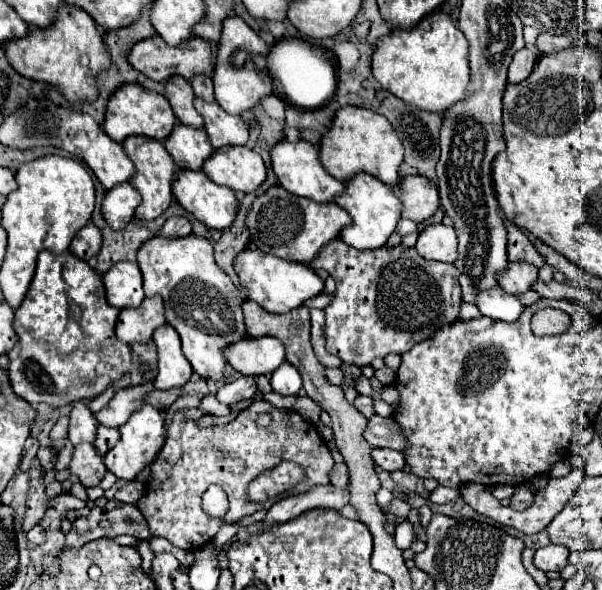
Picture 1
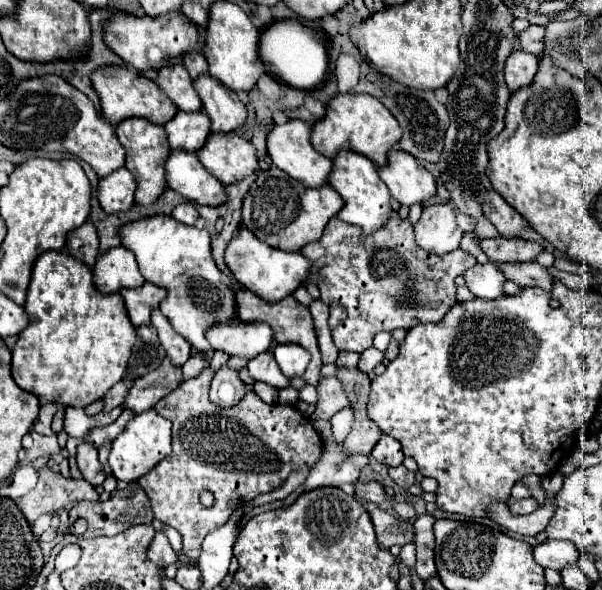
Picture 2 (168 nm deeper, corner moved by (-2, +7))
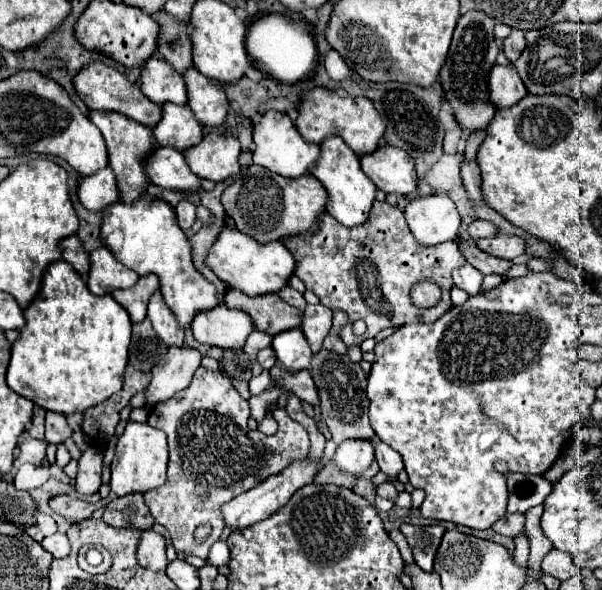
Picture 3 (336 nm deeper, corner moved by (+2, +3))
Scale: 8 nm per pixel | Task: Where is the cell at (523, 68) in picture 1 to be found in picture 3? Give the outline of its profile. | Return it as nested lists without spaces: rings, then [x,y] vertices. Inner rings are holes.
[[[494,65],[490,71],[490,99],[498,109],[516,105],[522,97],[528,95],[520,75],[512,65]]]

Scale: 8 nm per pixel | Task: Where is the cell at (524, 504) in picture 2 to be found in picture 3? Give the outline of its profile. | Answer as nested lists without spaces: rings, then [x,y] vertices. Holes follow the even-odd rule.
[[[506,513],[502,519],[498,519],[492,529],[500,535],[506,535],[506,537],[514,537],[518,533],[522,533],[524,529],[524,513]]]

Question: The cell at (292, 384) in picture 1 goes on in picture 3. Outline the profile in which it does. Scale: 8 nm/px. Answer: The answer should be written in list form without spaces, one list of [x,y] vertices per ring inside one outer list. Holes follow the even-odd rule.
[[[292,329],[276,335],[272,341],[272,349],[278,357],[278,363],[284,367],[284,371],[298,373],[298,371],[310,369],[312,351],[300,329]]]

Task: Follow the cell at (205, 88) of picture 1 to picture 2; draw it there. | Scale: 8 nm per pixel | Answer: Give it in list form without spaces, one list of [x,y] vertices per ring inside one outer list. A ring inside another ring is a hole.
[[[188,51],[188,53],[184,53],[182,63],[184,63],[184,67],[188,69],[188,73],[190,73],[192,79],[196,79],[196,77],[202,75],[202,73],[208,73],[208,63],[206,63],[206,59],[204,59],[202,53]]]

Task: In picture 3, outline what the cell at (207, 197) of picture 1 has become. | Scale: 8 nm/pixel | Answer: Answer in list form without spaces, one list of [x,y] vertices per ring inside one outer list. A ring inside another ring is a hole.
[[[156,147],[146,161],[146,173],[162,189],[186,193],[200,193],[202,189],[202,179],[190,171],[184,153],[172,147]]]

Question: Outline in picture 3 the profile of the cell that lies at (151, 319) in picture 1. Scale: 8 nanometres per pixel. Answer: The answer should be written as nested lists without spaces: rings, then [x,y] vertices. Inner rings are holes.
[[[144,275],[130,289],[116,289],[112,297],[128,311],[132,323],[140,323],[146,319],[146,305],[154,291],[160,289],[160,281],[156,275]]]

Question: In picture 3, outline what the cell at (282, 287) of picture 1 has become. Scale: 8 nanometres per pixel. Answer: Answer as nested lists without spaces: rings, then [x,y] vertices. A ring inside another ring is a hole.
[[[226,227],[218,235],[216,243],[212,245],[212,249],[206,257],[206,265],[228,287],[240,289],[252,297],[278,293],[280,289],[284,289],[288,285],[288,279],[296,271],[296,259],[292,257],[292,253],[286,249],[286,245],[282,241],[272,241],[268,245],[260,245],[256,239],[240,233],[238,229],[230,229],[230,227]]]

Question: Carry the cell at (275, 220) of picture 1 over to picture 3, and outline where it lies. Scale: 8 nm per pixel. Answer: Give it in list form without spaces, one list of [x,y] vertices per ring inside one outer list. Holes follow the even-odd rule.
[[[250,165],[248,175],[240,181],[236,179],[222,195],[222,205],[228,217],[234,219],[238,231],[250,235],[258,243],[266,245],[270,241],[282,241],[284,237],[310,235],[318,225],[320,215],[326,213],[328,195],[320,181],[312,175],[302,175],[298,179],[284,179],[270,173],[264,167]]]

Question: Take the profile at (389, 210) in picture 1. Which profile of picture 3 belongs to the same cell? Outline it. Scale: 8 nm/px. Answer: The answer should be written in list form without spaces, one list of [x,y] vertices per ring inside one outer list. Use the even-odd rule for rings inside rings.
[[[328,137],[320,145],[320,159],[312,169],[312,175],[326,187],[330,201],[328,201],[328,213],[342,225],[354,227],[362,225],[368,219],[368,213],[372,209],[372,203],[376,199],[376,185],[364,175],[360,167],[360,157],[340,139],[340,137]]]

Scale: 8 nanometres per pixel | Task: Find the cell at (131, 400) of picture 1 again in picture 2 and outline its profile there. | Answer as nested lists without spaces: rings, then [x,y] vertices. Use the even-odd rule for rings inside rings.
[[[166,357],[156,371],[136,379],[136,383],[130,389],[124,405],[128,409],[136,411],[136,413],[148,411],[156,405],[156,401],[160,401],[162,397],[172,393],[176,387],[180,387],[182,381],[184,381],[182,379],[182,369],[172,365],[170,359]]]

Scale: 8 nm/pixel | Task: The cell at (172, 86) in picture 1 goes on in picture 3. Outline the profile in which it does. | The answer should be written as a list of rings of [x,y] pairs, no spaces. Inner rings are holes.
[[[152,57],[146,61],[142,69],[142,93],[158,105],[164,105],[164,103],[186,105],[188,103],[184,77],[178,75],[172,69],[172,65],[168,65],[160,57]]]

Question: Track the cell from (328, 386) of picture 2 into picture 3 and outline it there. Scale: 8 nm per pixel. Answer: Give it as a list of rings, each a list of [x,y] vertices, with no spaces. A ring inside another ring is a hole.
[[[274,365],[270,369],[270,373],[272,373],[274,379],[278,379],[278,387],[294,393],[300,401],[306,401],[306,403],[318,407],[318,403],[320,403],[318,389],[316,389],[316,385],[314,385],[314,381],[312,381],[308,371],[288,375],[288,373],[284,373],[284,369],[280,365]]]

